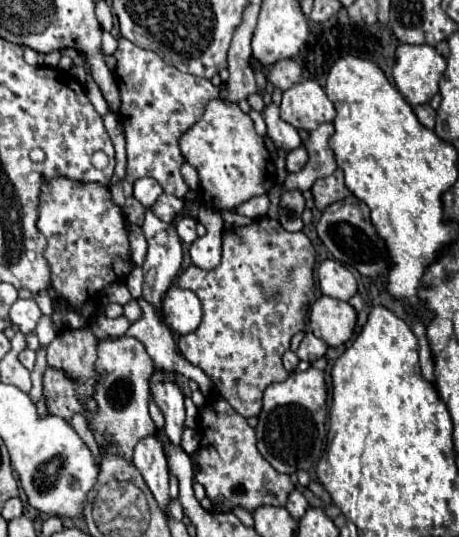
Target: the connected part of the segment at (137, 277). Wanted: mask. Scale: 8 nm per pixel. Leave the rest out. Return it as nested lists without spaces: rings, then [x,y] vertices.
[[[135,267],[135,273],[131,273],[131,277],[127,277],[125,281],[127,289],[131,291],[131,295],[137,299],[141,295],[141,287],[143,287],[143,273],[141,273],[141,267]]]

